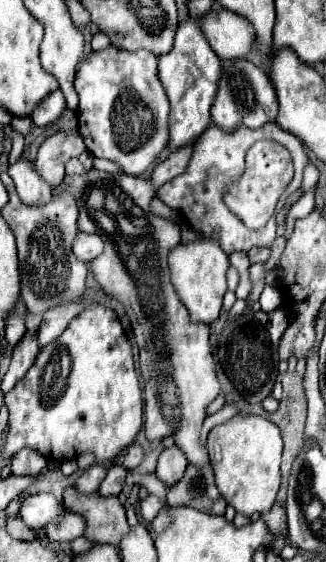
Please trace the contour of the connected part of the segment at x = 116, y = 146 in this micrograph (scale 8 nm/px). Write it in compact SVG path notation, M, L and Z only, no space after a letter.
M116 46L106 48L104 52L90 52L80 64L74 86L80 98L78 120L80 134L88 152L94 158L106 158L116 162L130 176L144 176L158 156L168 146L168 96L158 80L158 58L148 50L126 52Z

